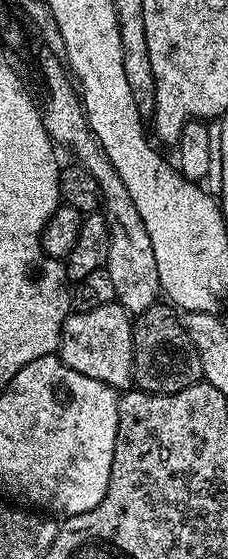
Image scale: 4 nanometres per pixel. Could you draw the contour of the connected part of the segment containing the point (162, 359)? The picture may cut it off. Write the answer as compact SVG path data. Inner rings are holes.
M159 302L133 317L134 384L143 392L167 396L202 380L202 367L196 346L186 332L179 313L169 303Z

